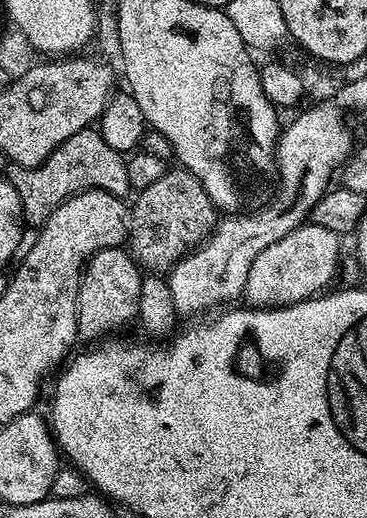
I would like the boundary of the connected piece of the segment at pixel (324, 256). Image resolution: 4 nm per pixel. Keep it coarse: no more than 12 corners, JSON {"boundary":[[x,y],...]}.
{"boundary":[[311,221],[254,258],[243,302],[288,307],[336,275],[341,236]]}

